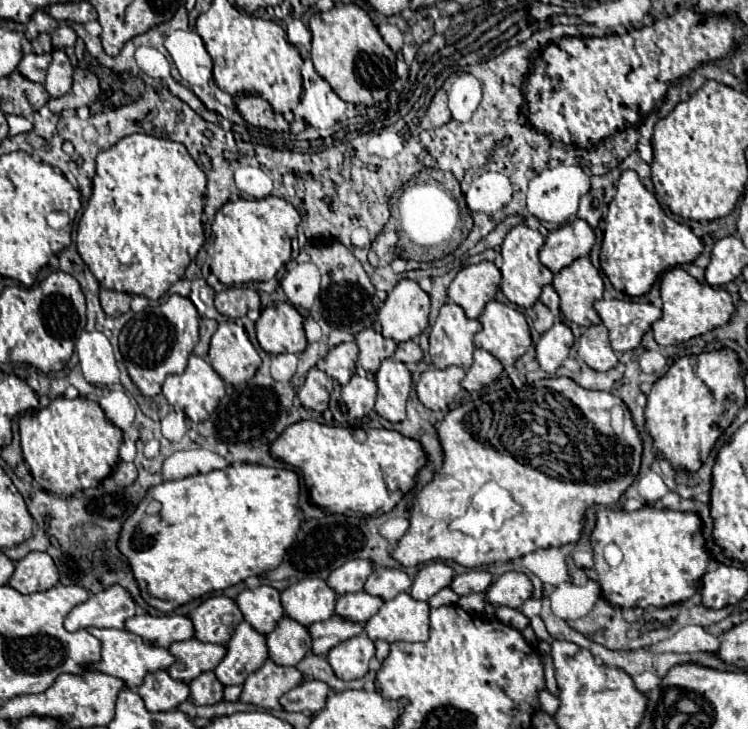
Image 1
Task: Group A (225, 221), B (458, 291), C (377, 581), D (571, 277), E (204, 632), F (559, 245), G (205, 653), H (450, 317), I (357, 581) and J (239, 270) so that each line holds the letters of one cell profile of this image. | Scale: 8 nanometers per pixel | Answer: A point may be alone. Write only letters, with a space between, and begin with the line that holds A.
A J
B
C
D
E
F
G
H
I

